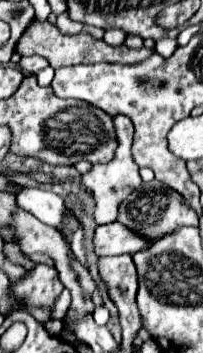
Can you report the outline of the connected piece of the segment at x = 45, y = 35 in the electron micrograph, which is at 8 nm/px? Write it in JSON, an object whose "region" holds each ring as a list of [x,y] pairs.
{"region":[[[36,18],[30,22],[26,32],[16,44],[16,52],[20,56],[44,56],[52,68],[62,68],[62,66],[72,66],[72,64],[90,64],[90,62],[114,62],[114,64],[138,64],[146,60],[152,50],[148,48],[128,48],[128,46],[108,46],[104,40],[94,40],[90,34],[80,32],[80,34],[62,34],[58,26],[46,22],[38,22]]]}

